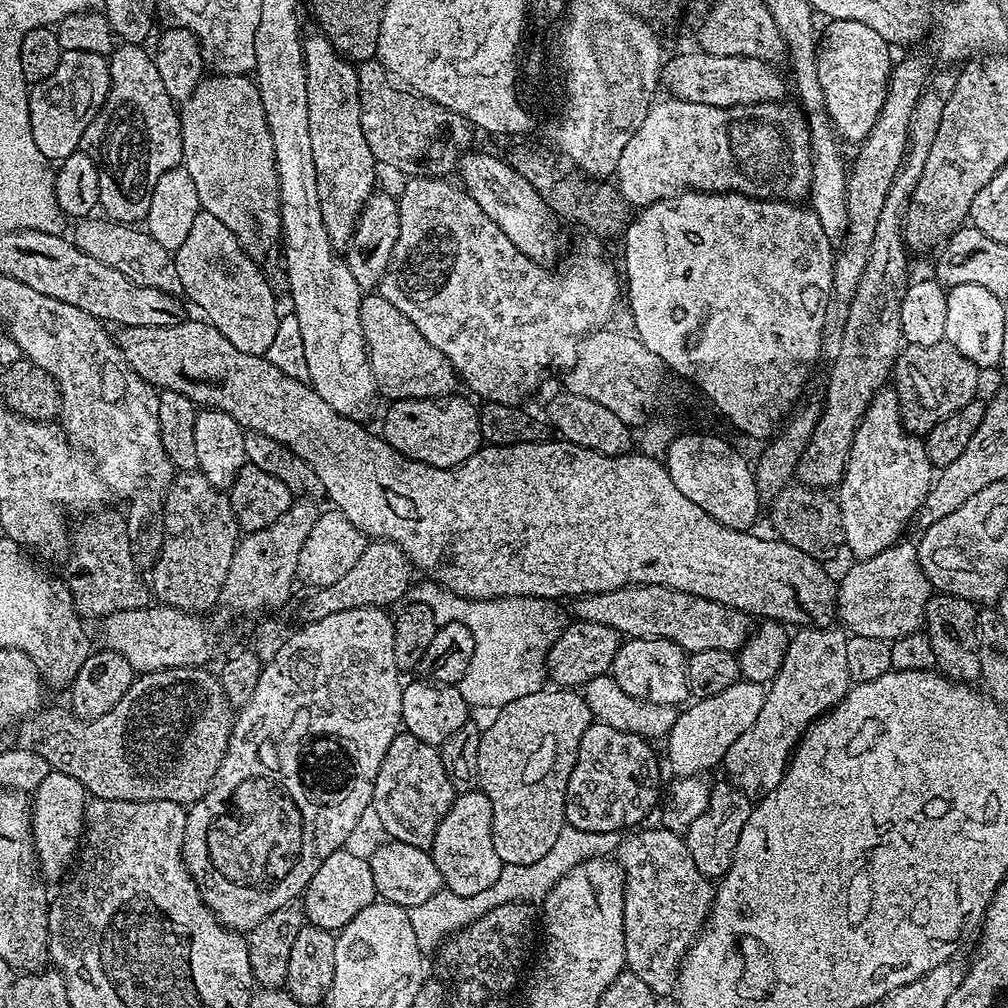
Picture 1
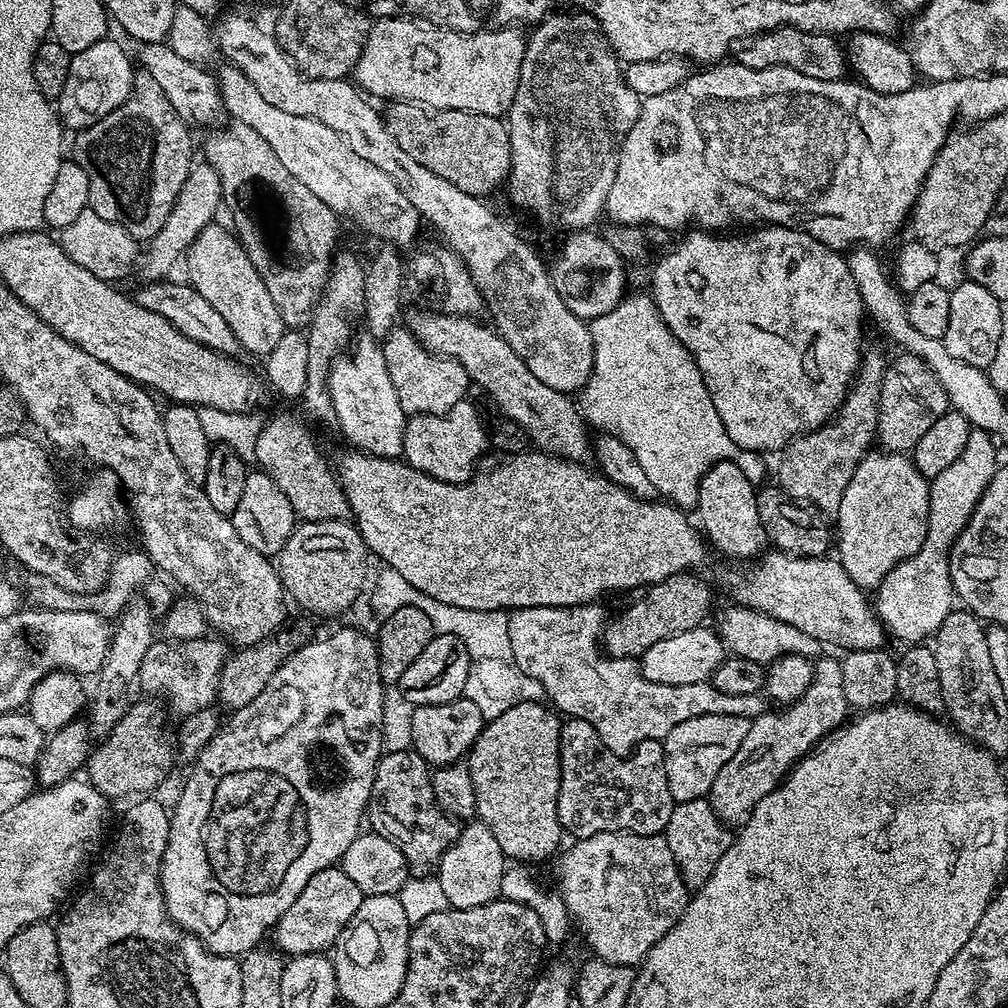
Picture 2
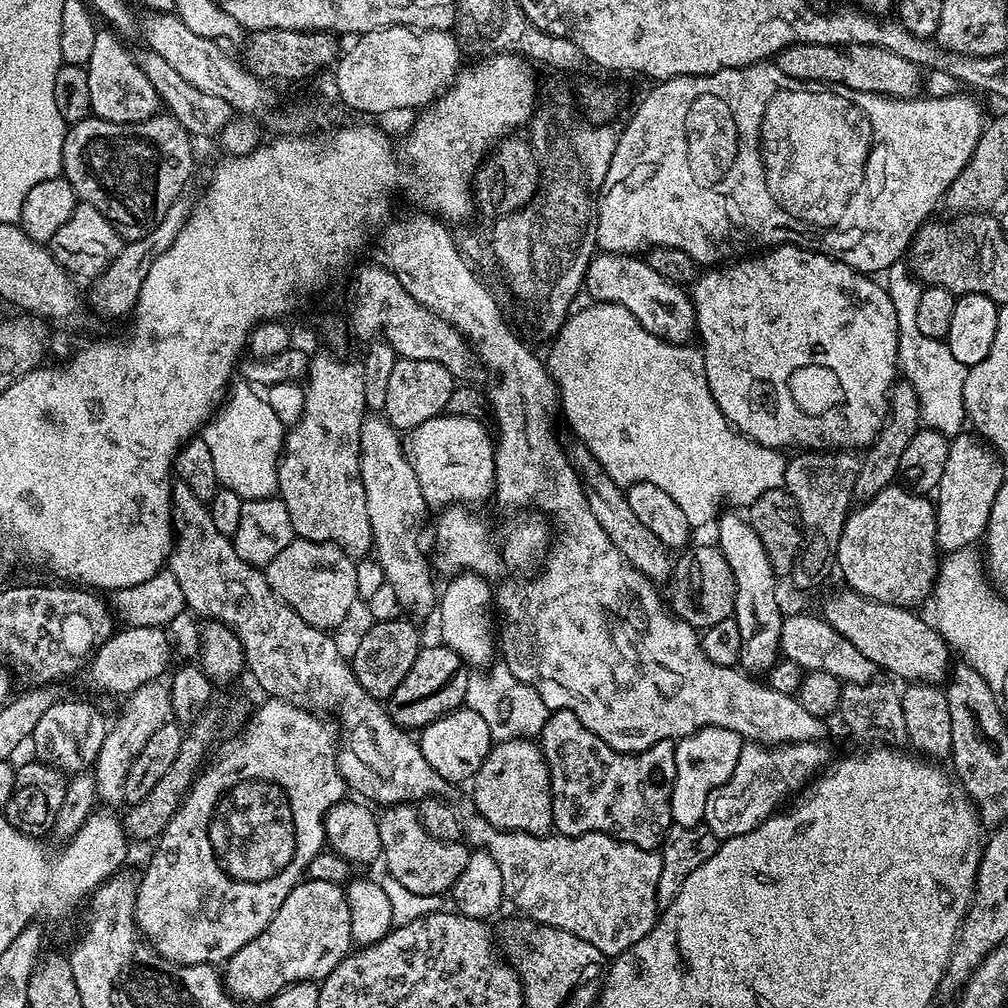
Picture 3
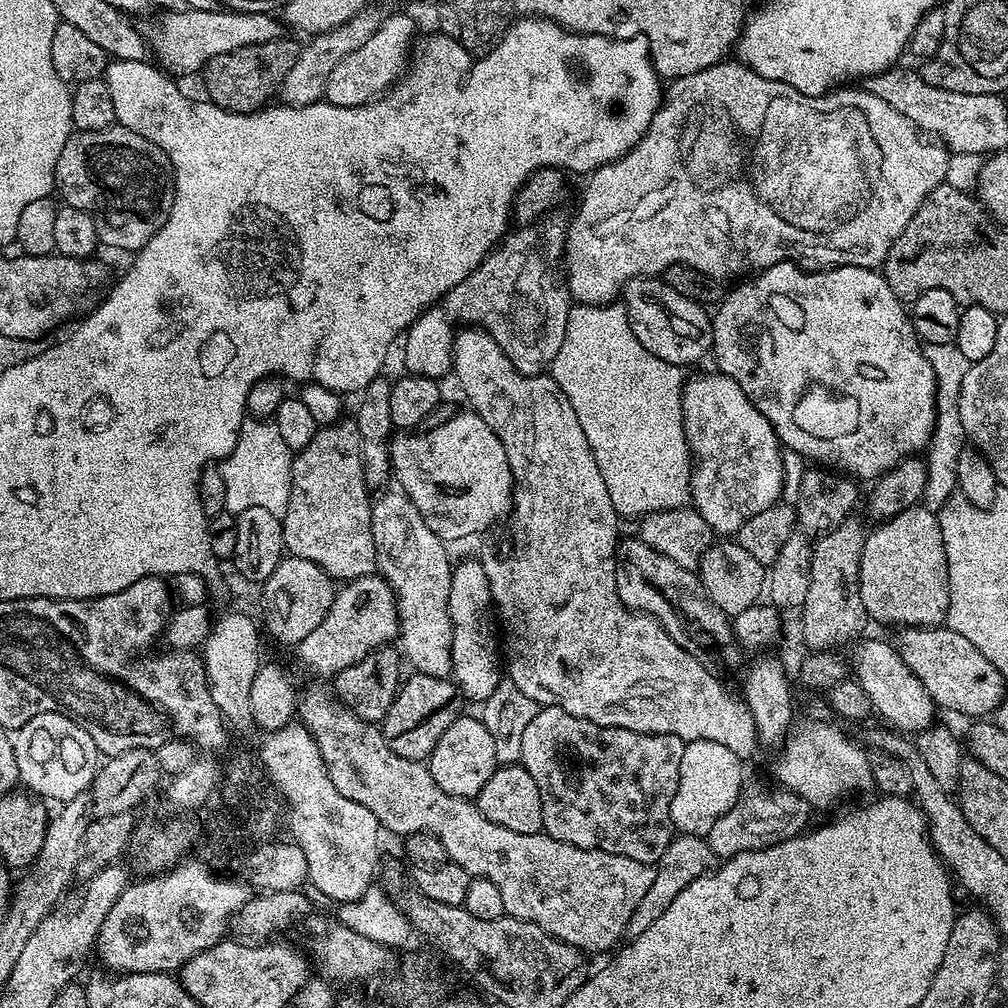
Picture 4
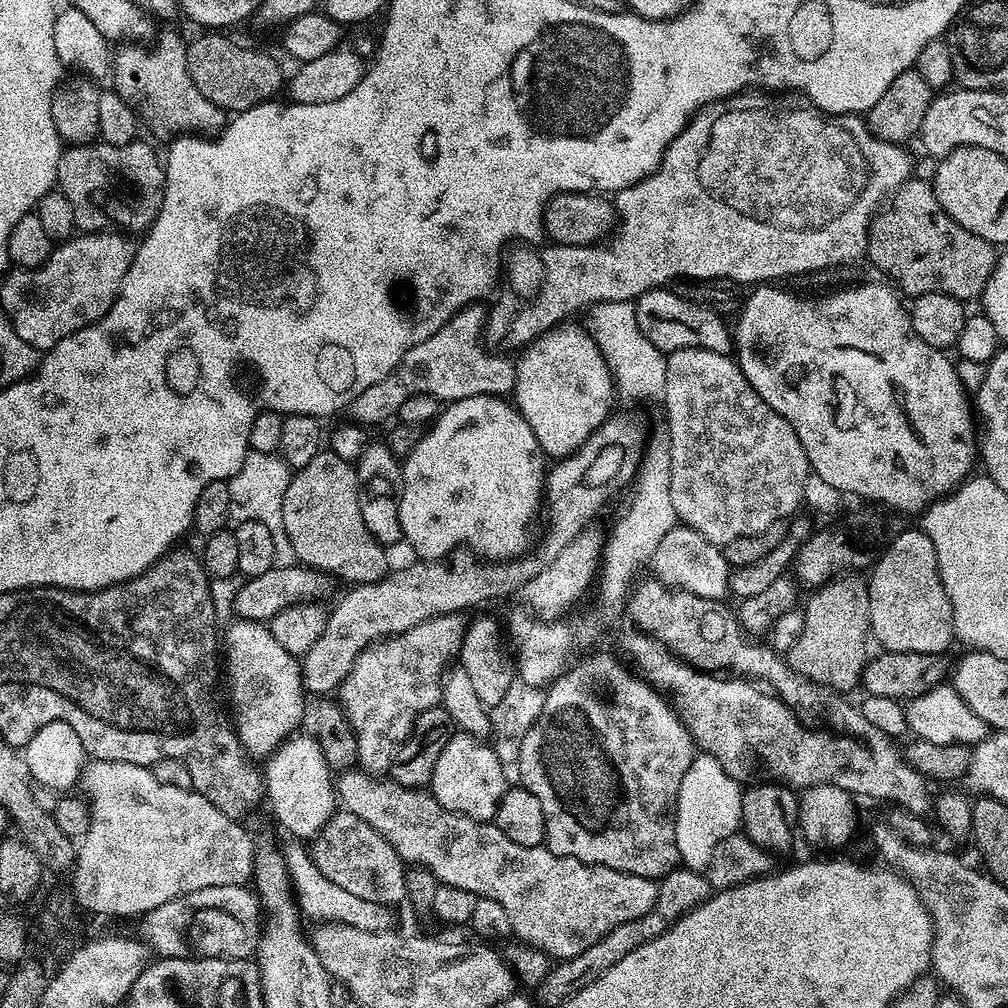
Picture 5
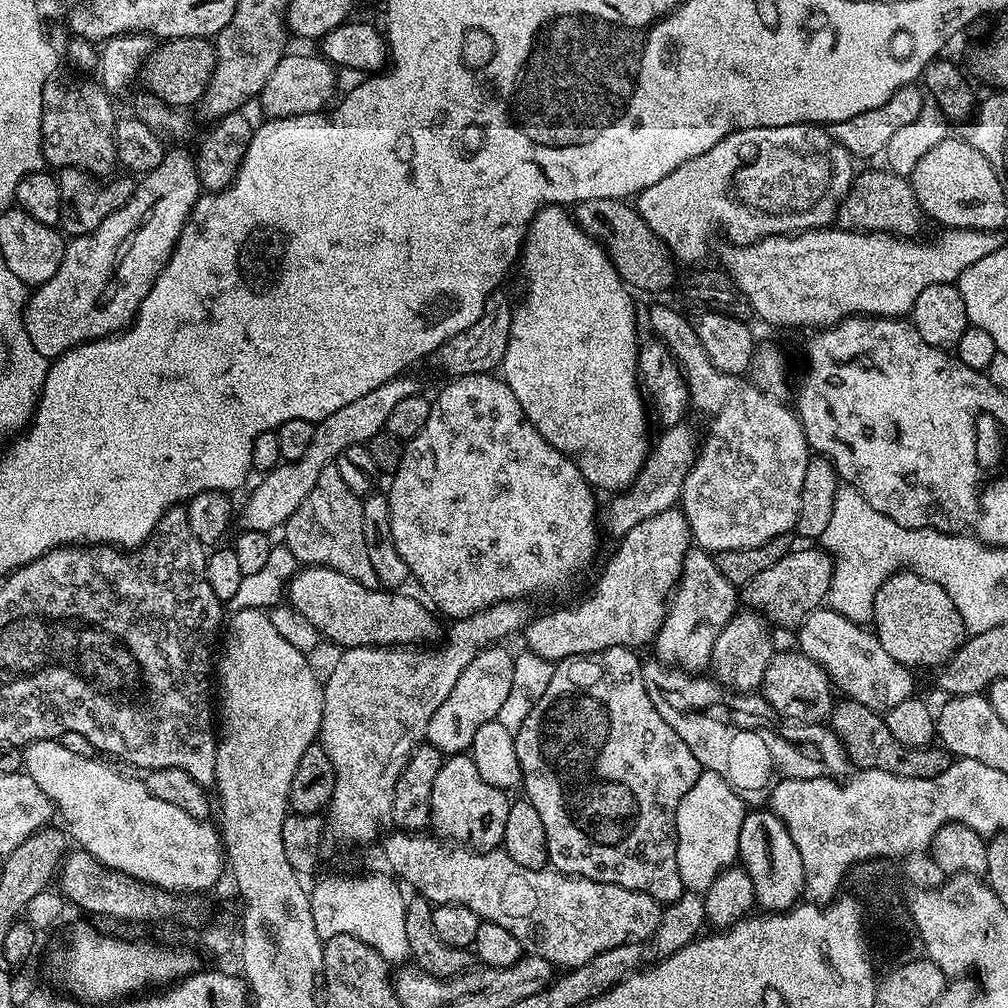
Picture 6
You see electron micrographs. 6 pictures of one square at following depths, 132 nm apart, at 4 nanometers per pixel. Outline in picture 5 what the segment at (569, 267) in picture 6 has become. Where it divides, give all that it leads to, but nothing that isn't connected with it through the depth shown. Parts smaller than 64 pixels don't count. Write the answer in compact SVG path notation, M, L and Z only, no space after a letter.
M576 322L561 323L536 337L515 361L515 407L530 422L534 438L548 458L563 458L578 451L613 411L614 385L608 363L591 334L572 323Z

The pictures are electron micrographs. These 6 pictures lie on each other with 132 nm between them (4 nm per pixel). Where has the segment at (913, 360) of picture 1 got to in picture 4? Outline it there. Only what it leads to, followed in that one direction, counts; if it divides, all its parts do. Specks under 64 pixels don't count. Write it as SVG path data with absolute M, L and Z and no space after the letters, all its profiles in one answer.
M849 514L836 529L827 532L812 546L812 565L808 575L810 590L806 590L806 602L798 612L800 632L809 649L832 650L835 644L851 645L864 634L866 622L870 620L860 590L860 562L865 535L863 522L856 514Z

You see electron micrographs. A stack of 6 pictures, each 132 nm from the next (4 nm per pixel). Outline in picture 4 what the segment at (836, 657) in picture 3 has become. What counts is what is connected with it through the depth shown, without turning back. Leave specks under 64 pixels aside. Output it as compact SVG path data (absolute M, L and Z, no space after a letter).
M861 639L851 649L853 652L850 668L854 673L854 679L860 683L862 690L869 696L869 702L872 703L875 715L880 715L888 723L885 725L904 734L915 734L932 727L937 719L938 709L932 703L930 694L926 694L922 682L914 678L910 666L902 662L899 652L889 641L887 644L884 640L866 639Z

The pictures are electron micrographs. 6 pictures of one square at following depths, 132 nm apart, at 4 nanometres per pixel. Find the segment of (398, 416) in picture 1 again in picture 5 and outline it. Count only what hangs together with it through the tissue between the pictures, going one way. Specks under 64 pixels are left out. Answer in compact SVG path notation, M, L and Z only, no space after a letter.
M471 396L461 400L453 400L441 411L440 415L432 421L430 427L425 431L422 442L414 446L414 454L410 454L408 459L402 464L402 483L400 486L400 521L402 522L402 534L406 544L409 544L416 556L421 561L443 560L456 549L469 549L477 557L485 561L512 560L523 556L529 551L528 531L532 528L532 523L536 520L536 515L542 512L542 497L546 492L546 457L540 449L538 438L534 438L534 430L530 422L520 412L519 408L511 403L507 404L507 399L499 396Z

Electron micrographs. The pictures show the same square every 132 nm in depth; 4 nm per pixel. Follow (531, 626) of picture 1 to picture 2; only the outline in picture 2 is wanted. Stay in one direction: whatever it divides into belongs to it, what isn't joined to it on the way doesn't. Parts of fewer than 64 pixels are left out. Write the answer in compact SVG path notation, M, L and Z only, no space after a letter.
M387 566L379 569L376 581L371 581L367 593L368 604L376 615L377 621L390 618L394 610L402 610L402 606L418 606L426 618L430 618L433 633L454 634L462 638L462 646L470 654L470 674L466 678L463 699L474 702L478 710L482 710L485 721L493 720L498 714L510 710L510 706L522 702L540 702L545 699L542 682L530 678L514 662L510 650L510 634L508 633L507 611L483 612L482 610L466 610L462 606L446 606L446 602L438 602L430 598L430 594L422 594L422 590L414 590L398 570Z

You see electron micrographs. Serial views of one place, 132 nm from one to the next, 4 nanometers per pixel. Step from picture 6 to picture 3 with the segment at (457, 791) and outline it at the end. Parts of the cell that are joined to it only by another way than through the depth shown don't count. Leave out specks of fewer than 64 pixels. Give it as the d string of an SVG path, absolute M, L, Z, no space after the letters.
M461 706L419 729L418 743L422 750L422 758L426 758L426 762L430 762L430 766L434 766L436 773L443 780L447 780L449 785L456 786L463 780L464 783L471 781L472 777L478 774L494 741L490 734L490 726L486 726L483 718L474 714L474 710Z

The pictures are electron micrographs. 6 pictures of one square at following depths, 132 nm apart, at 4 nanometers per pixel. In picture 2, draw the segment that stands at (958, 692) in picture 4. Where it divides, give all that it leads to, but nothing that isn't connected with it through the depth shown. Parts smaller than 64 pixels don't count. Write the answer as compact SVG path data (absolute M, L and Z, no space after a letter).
M768 550L755 561L756 569L752 577L732 576L728 584L732 587L732 596L741 608L753 608L759 612L770 614L770 618L778 618L778 622L790 622L798 630L810 634L822 646L833 644L839 650L874 650L884 648L886 633L884 624L876 616L875 609L866 597L865 589L859 588L846 574L839 559L828 560L824 556L791 556L789 552Z

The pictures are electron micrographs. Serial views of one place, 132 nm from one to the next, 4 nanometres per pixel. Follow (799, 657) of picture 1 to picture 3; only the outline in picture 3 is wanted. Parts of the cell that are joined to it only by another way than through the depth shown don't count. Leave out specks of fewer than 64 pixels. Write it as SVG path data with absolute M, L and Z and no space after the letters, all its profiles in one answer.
M820 740L775 746L745 743L738 754L738 766L734 774L730 774L726 783L710 794L706 802L704 824L719 841L729 840L738 834L750 834L750 830L757 828L781 807L779 804L787 796L795 797L799 788L807 789L813 777L823 773L829 764L828 748Z

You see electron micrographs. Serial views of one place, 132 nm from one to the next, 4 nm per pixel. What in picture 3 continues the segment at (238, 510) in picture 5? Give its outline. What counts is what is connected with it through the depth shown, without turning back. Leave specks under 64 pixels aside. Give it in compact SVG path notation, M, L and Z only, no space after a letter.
M244 380L231 387L225 402L202 430L220 484L234 490L244 500L270 497L279 491L277 466L285 435L286 426L279 421L268 400Z

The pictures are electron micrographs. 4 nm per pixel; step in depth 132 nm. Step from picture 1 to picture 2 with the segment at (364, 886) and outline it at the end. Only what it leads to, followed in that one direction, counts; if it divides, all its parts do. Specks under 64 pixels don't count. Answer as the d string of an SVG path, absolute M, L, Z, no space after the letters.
M338 866L318 870L318 874L314 874L314 878L306 882L306 886L302 886L302 894L294 898L294 906L290 906L290 910L286 910L286 914L282 914L282 918L276 923L275 947L289 957L315 952L327 953L340 937L346 922L354 918L354 910L362 906L364 898L362 890L358 890L357 884L351 878L346 878L346 874Z

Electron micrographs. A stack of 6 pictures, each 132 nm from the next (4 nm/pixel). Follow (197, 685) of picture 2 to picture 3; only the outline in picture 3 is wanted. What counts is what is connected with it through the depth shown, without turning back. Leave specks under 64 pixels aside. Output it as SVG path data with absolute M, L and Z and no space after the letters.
M167 683L146 684L131 692L123 702L125 702L124 709L121 710L116 722L112 722L107 729L94 765L97 797L101 801L109 800L112 804L121 805L125 803L126 774L130 774L130 766L134 758L138 758L146 742L150 742L154 730L158 730L173 719L172 694Z

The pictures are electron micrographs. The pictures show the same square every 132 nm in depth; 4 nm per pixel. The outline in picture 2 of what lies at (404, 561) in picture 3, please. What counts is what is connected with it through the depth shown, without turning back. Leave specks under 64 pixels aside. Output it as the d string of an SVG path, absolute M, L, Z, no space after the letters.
M360 335L355 337L350 350L337 356L328 369L334 424L340 427L341 434L352 443L349 445L353 449L394 460L404 455L406 413L398 402L394 382L390 382L383 347L373 337Z

